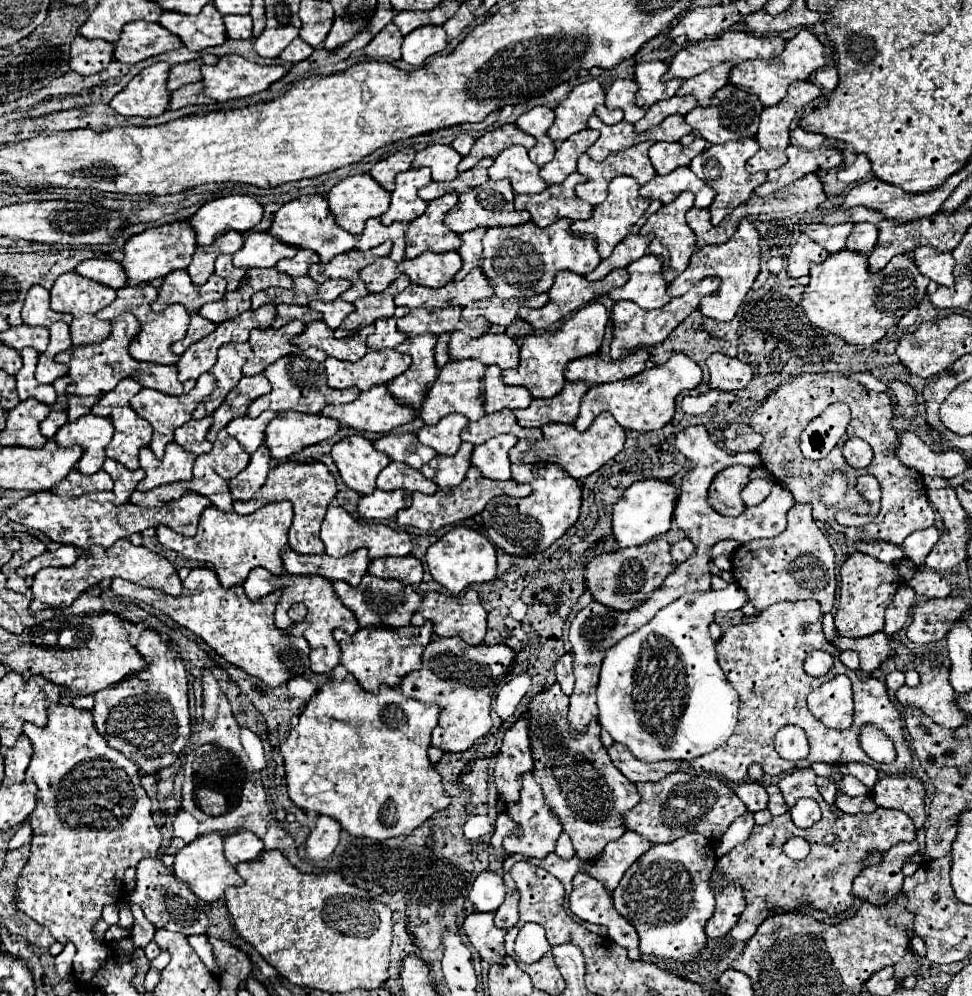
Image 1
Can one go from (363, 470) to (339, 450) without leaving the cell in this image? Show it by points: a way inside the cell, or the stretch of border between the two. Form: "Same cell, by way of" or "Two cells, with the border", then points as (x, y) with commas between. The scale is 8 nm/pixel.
Same cell, by way of (352, 461)

